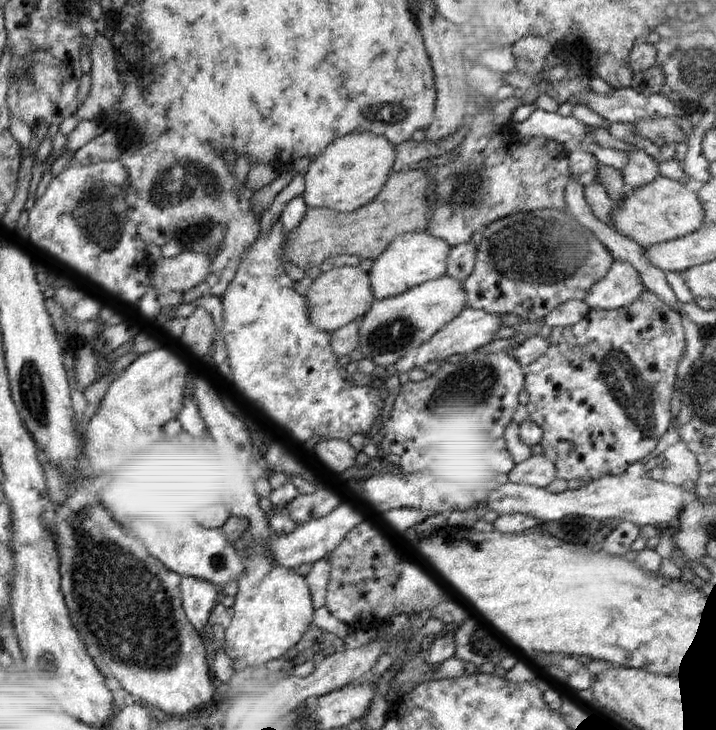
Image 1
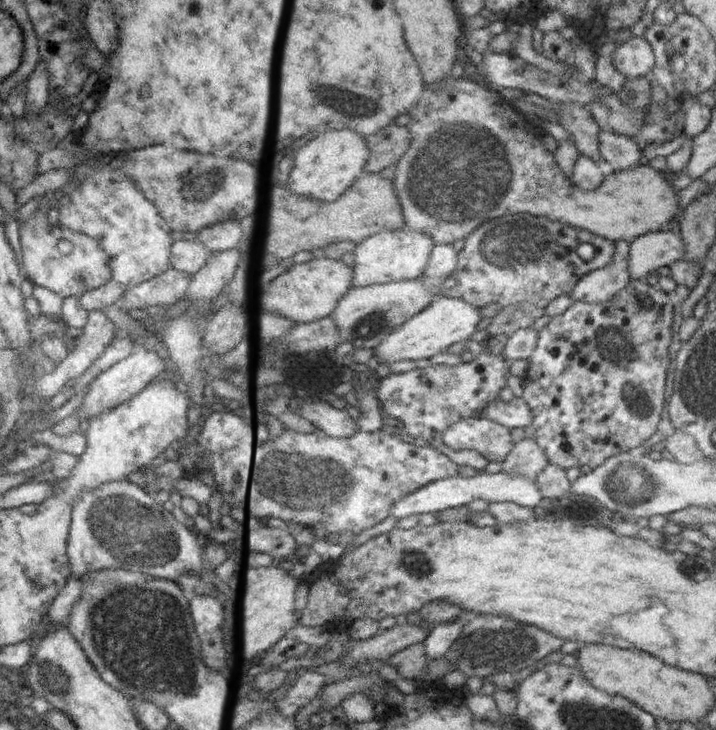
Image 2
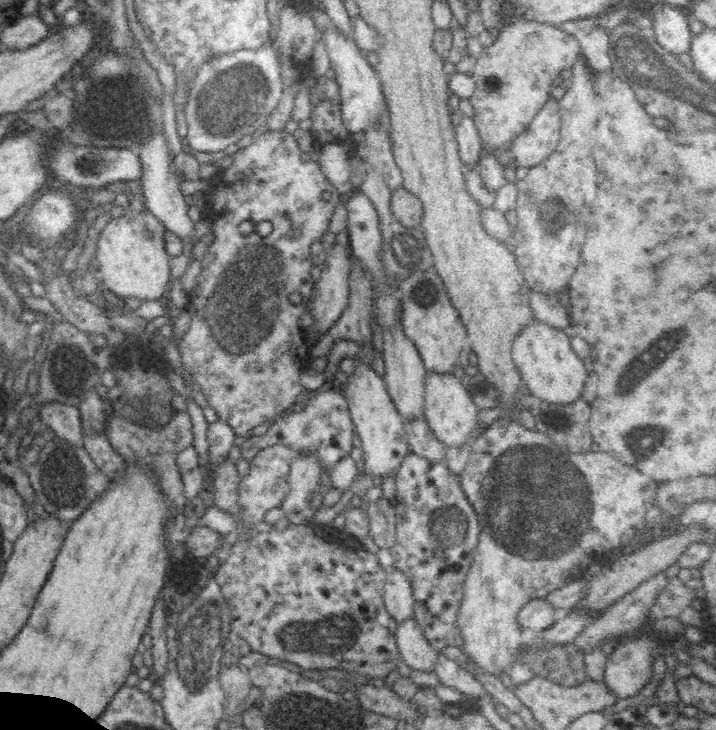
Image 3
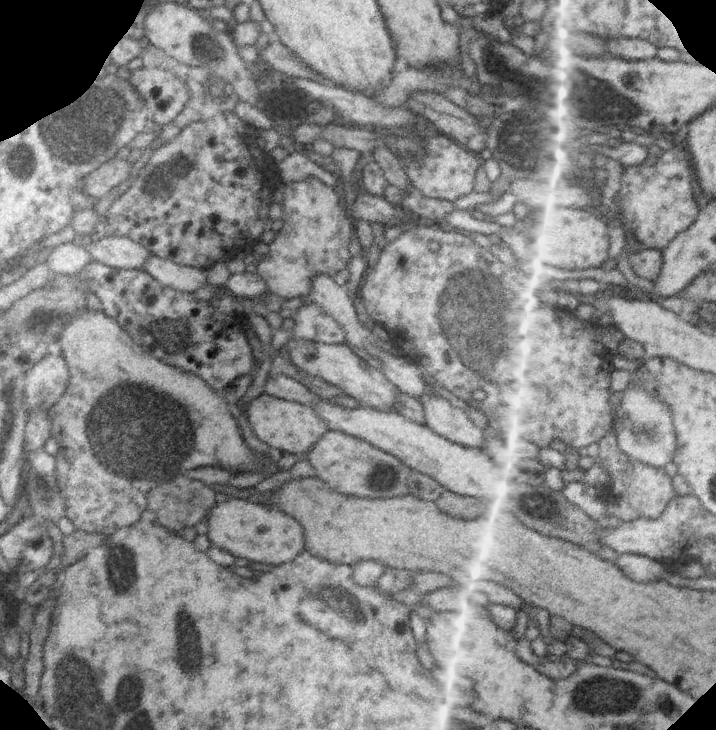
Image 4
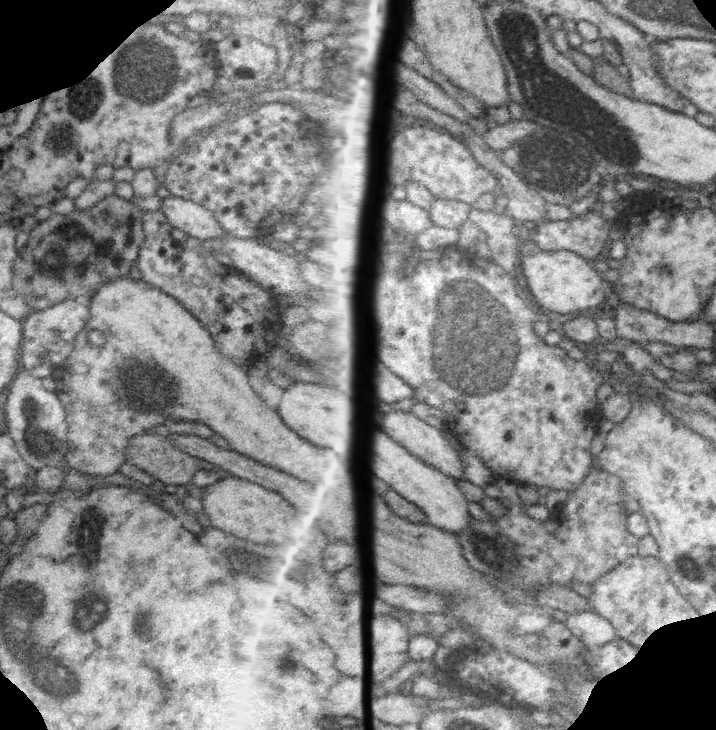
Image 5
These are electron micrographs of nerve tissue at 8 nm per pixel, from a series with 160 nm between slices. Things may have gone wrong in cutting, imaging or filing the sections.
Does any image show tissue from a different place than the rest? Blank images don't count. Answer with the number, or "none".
none

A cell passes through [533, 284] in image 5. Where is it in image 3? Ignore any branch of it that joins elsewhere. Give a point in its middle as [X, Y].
[132, 263]

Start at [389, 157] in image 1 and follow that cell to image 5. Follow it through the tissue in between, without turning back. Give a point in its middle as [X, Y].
[253, 512]

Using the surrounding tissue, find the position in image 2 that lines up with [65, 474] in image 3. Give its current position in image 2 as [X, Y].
[501, 639]

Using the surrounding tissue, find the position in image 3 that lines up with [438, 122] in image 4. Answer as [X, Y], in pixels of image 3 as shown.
[110, 455]

